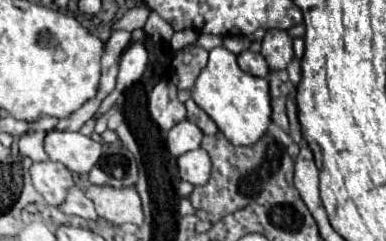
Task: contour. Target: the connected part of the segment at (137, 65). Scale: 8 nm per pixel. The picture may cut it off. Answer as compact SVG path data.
M135 29L135 31L133 31L133 41L131 41L131 45L129 45L129 47L125 49L125 53L123 53L121 69L119 69L117 85L115 85L113 93L103 99L103 103L101 103L99 111L95 113L95 117L89 119L89 121L81 127L81 133L91 135L91 133L93 133L93 127L95 127L95 123L97 123L97 117L103 115L103 113L119 99L119 95L121 95L129 85L133 85L135 81L141 79L141 75L143 75L143 71L145 71L145 67L147 67L147 51L145 51L143 41L145 41L145 31L143 31L143 29Z

